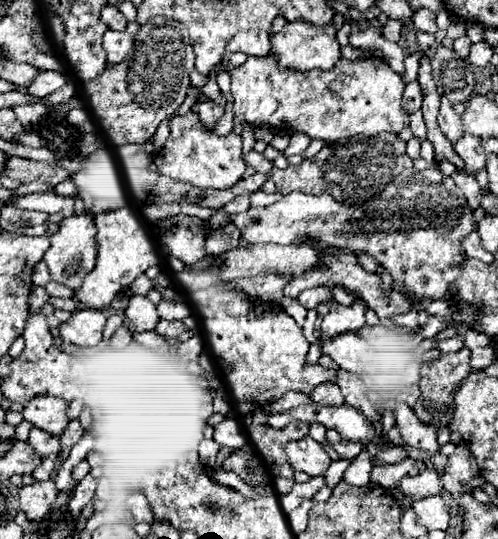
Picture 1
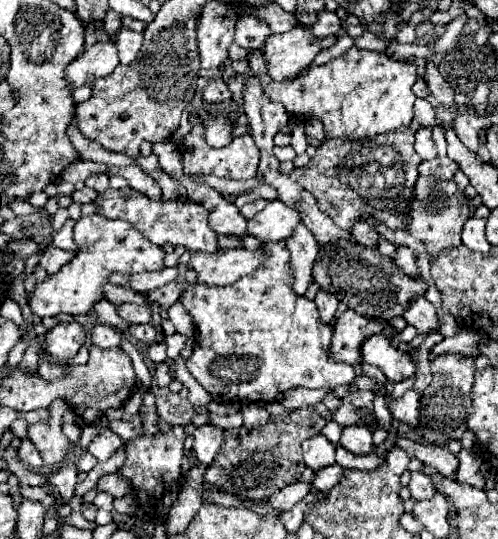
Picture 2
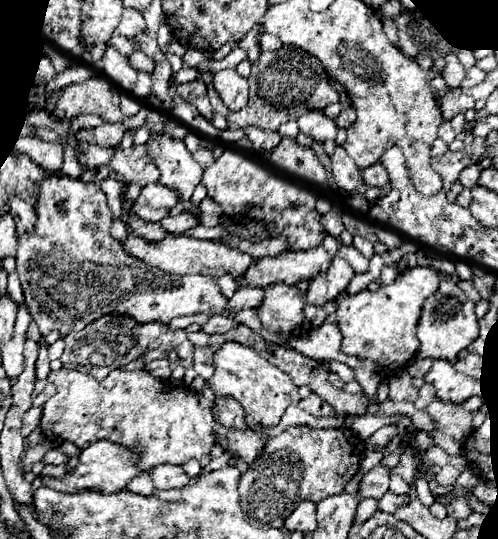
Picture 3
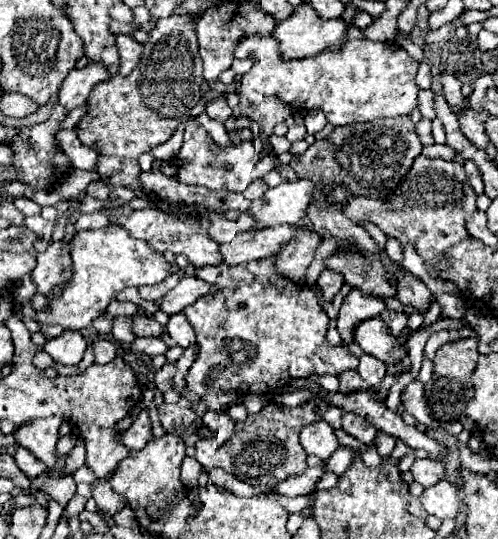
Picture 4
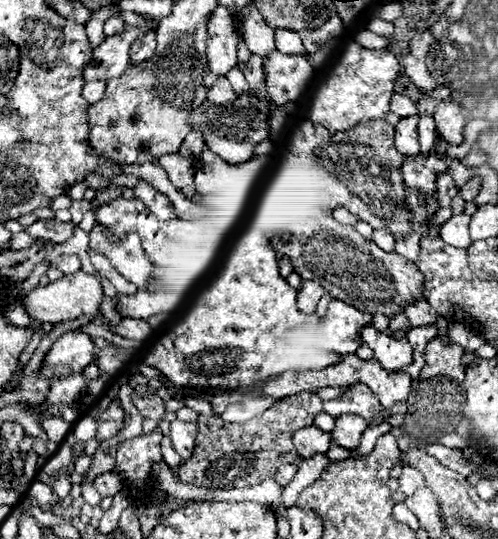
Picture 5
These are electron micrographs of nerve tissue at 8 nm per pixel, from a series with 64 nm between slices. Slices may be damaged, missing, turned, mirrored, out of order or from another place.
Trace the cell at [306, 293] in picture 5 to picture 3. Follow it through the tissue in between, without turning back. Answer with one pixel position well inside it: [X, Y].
[177, 224]

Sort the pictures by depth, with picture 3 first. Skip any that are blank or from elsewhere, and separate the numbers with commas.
3, 1, 4, 2, 5

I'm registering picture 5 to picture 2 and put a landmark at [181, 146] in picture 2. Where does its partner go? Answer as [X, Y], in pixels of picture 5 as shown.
[192, 157]

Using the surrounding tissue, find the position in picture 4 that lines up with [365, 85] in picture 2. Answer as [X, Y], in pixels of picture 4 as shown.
[366, 73]

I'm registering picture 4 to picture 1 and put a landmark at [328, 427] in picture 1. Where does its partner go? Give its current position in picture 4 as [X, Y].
[343, 409]

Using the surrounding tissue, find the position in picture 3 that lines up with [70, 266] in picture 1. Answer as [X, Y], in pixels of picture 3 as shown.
[452, 310]

